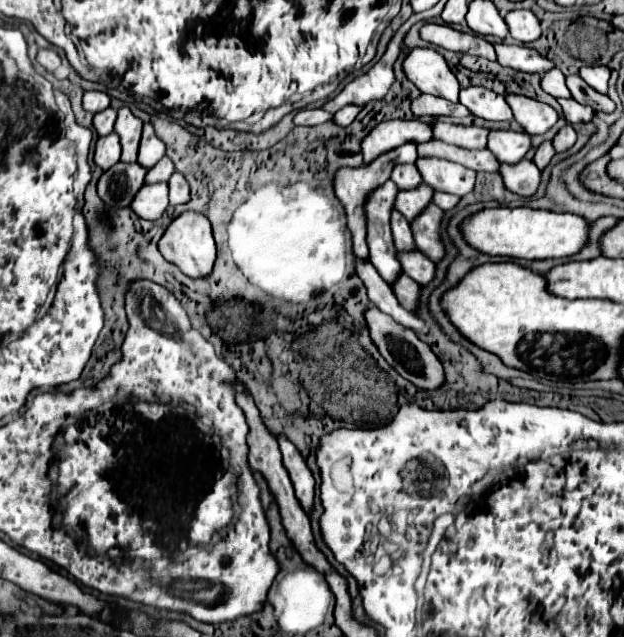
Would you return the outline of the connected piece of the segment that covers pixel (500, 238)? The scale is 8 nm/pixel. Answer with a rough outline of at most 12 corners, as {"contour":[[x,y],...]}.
{"contour":[[531,207],[483,209],[463,223],[471,247],[563,259],[591,221]]}

